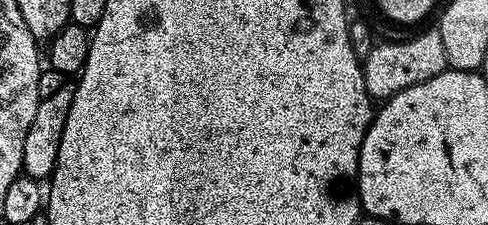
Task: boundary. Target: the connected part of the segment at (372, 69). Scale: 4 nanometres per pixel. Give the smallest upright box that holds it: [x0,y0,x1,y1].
[362,29,449,101]

